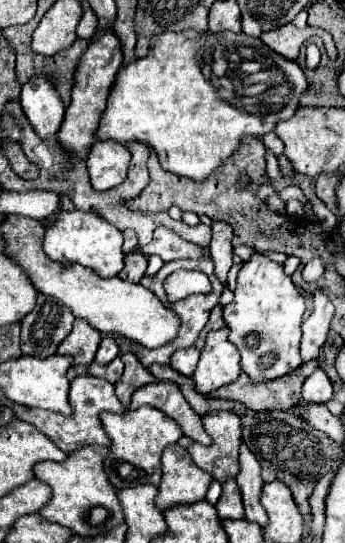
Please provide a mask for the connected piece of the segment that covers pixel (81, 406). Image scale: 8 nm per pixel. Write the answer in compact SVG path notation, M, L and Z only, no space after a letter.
M92 375L76 377L70 383L68 401L70 401L70 407L72 407L72 415L70 417L30 407L24 413L20 413L18 419L36 425L40 429L40 433L44 433L46 437L50 437L64 453L76 451L78 447L84 447L84 445L110 445L110 439L108 439L108 435L106 435L106 431L104 431L104 427L100 423L100 413L102 411L124 413L122 403L114 395L114 385L110 385L108 381L102 381L98 377L92 377Z

